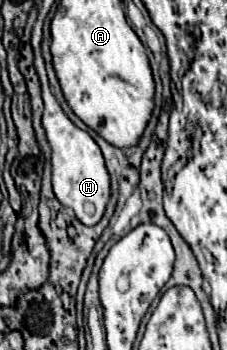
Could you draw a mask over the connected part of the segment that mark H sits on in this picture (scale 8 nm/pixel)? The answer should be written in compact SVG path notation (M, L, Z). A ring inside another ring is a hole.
M37 48L37 52L35 52L35 70L39 74L41 88L43 88L43 102L45 102L43 128L47 132L47 140L51 144L53 192L63 206L69 206L75 212L79 222L83 222L85 226L95 226L103 218L105 206L107 206L109 196L111 196L111 180L109 180L109 172L105 168L103 154L101 154L99 146L95 144L95 140L85 130L77 128L65 116L63 108L59 106L59 102L51 94L45 64L43 64L43 58L41 58L41 48Z

